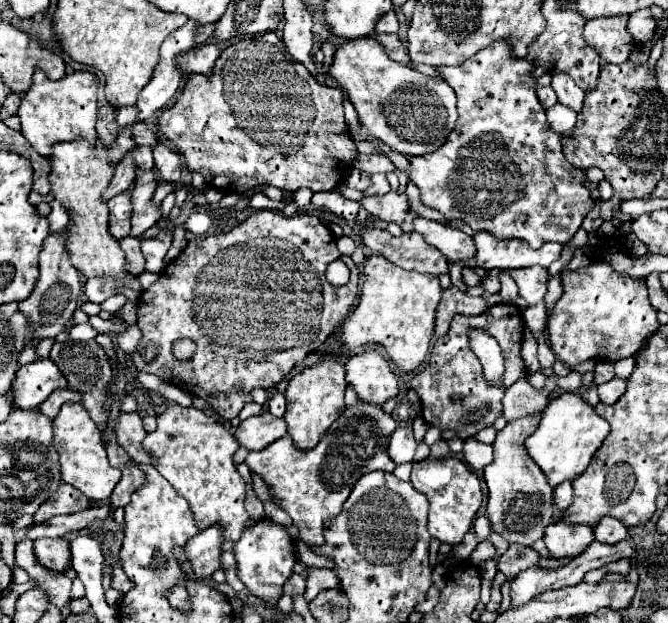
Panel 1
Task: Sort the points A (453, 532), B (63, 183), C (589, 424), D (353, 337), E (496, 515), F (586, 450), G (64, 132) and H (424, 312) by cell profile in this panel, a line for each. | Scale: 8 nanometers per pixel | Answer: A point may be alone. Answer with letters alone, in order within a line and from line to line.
A
B
C F
D H
E
G

